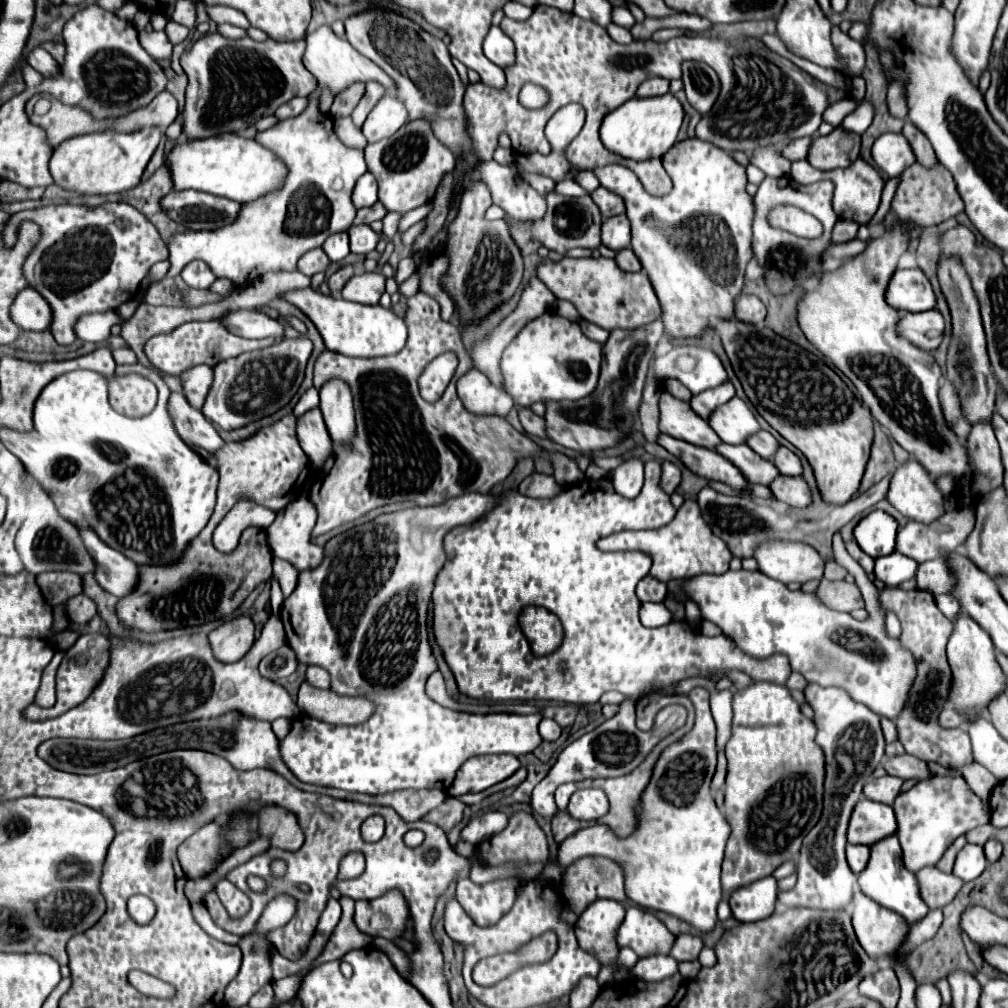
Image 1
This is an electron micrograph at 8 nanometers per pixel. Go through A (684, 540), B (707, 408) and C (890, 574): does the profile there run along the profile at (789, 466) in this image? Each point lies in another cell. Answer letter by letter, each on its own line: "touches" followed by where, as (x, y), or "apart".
A: apart
B: apart
C: apart

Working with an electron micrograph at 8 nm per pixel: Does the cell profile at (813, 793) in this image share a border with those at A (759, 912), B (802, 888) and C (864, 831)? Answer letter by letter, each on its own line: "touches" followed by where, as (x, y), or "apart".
A: touches (747, 884)
B: touches (823, 786)
C: apart

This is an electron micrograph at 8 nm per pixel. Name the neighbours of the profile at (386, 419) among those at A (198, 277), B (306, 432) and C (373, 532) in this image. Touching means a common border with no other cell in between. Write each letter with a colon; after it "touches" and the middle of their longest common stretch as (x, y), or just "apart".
A: apart
B: touches (328, 459)
C: touches (449, 499)

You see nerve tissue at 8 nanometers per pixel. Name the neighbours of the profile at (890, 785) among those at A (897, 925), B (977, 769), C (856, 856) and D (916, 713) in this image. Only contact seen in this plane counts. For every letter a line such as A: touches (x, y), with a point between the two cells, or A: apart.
A: apart
B: apart
C: apart
D: apart

